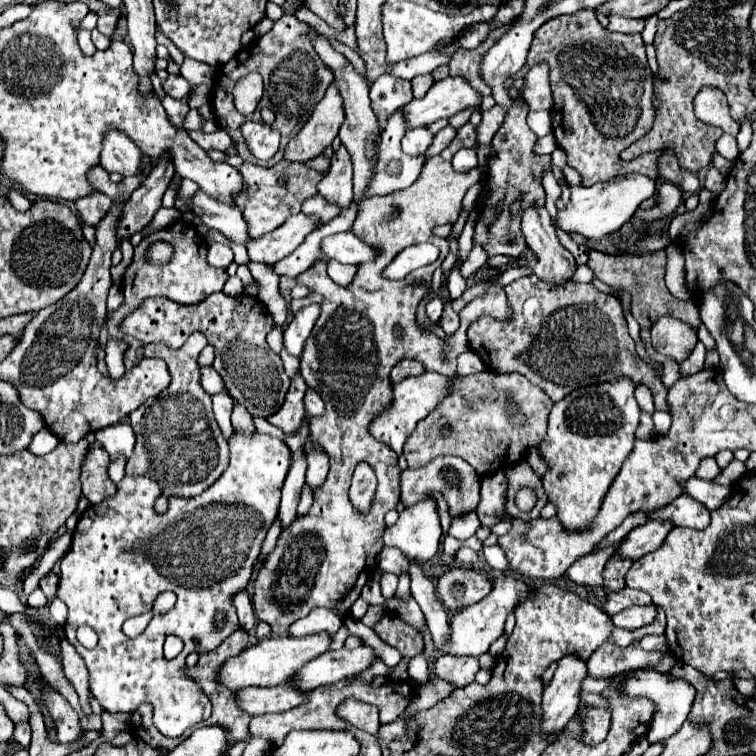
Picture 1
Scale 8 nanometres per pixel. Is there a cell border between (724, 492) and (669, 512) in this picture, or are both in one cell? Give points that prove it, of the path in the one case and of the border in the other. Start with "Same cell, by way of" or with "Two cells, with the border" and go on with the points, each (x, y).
Two cells, with the border (683, 494), (692, 496), (692, 499), (704, 505), (711, 512)

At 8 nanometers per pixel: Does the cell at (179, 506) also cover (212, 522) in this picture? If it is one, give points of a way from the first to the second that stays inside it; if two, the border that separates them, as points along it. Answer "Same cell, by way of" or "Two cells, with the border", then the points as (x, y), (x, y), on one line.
Same cell, by way of (195, 520)

